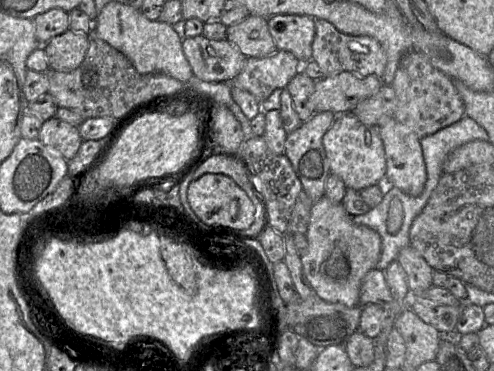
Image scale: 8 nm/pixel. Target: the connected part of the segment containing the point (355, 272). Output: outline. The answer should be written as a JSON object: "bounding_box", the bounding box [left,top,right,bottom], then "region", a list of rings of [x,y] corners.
{"bounding_box":[301,195,382,308],"region":[[[324,195],[311,208],[306,238],[307,253],[301,257],[301,262],[317,295],[329,303],[341,303],[349,308],[359,306],[363,278],[376,269],[380,259],[382,241],[379,233],[354,223],[341,203],[334,203]]]}

